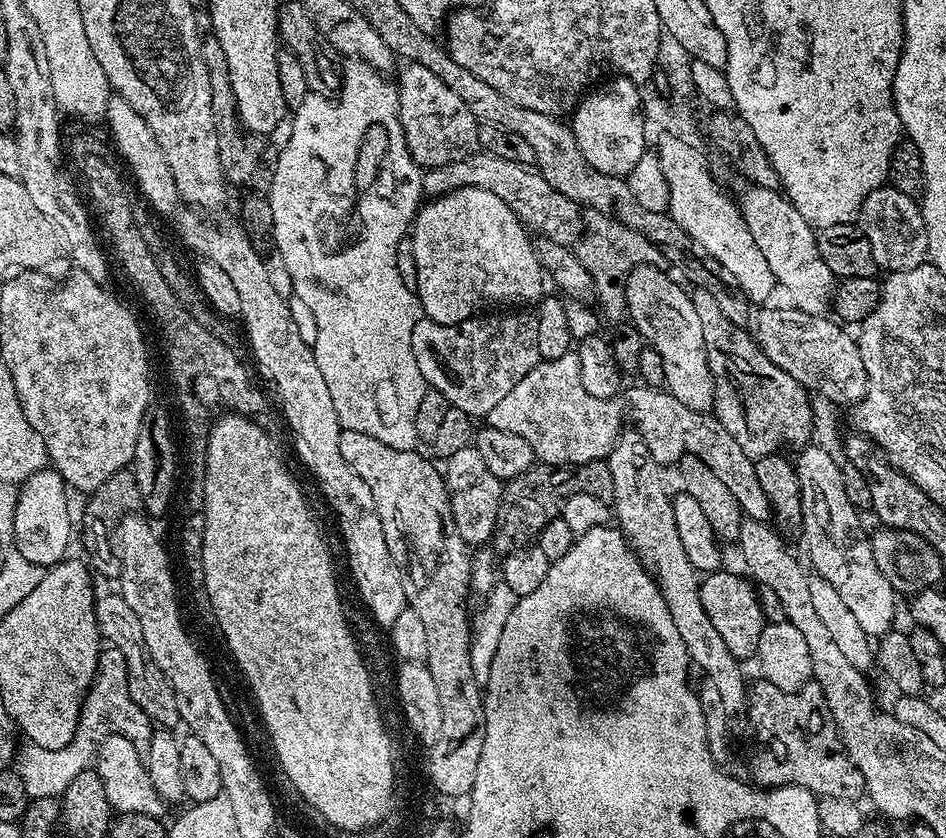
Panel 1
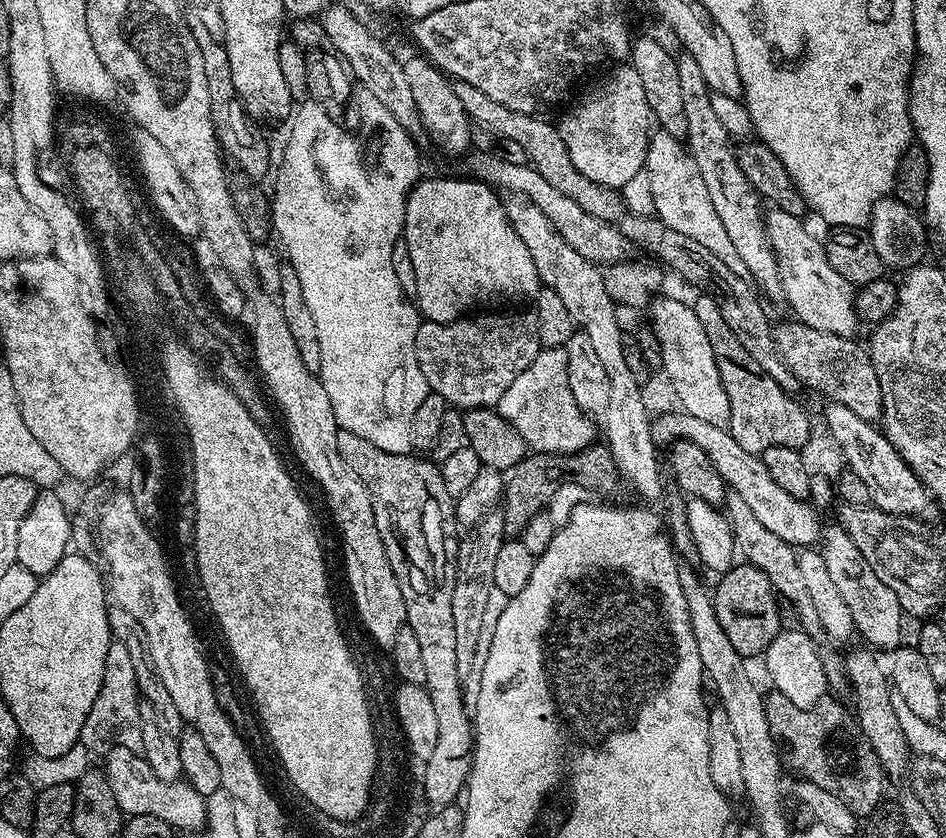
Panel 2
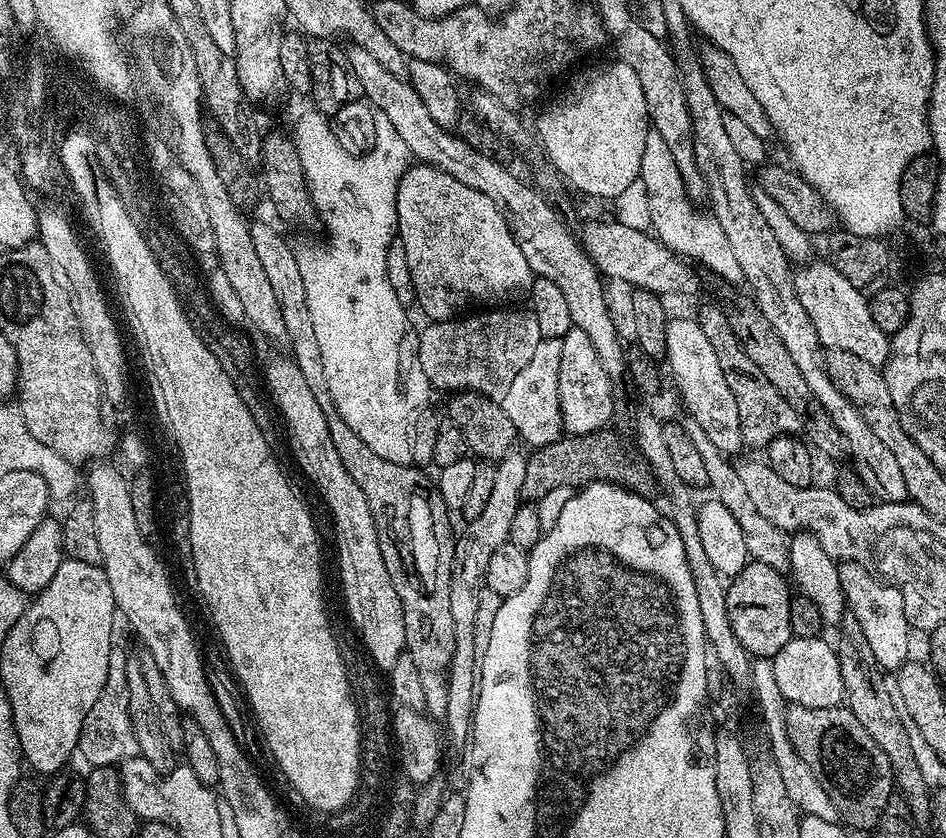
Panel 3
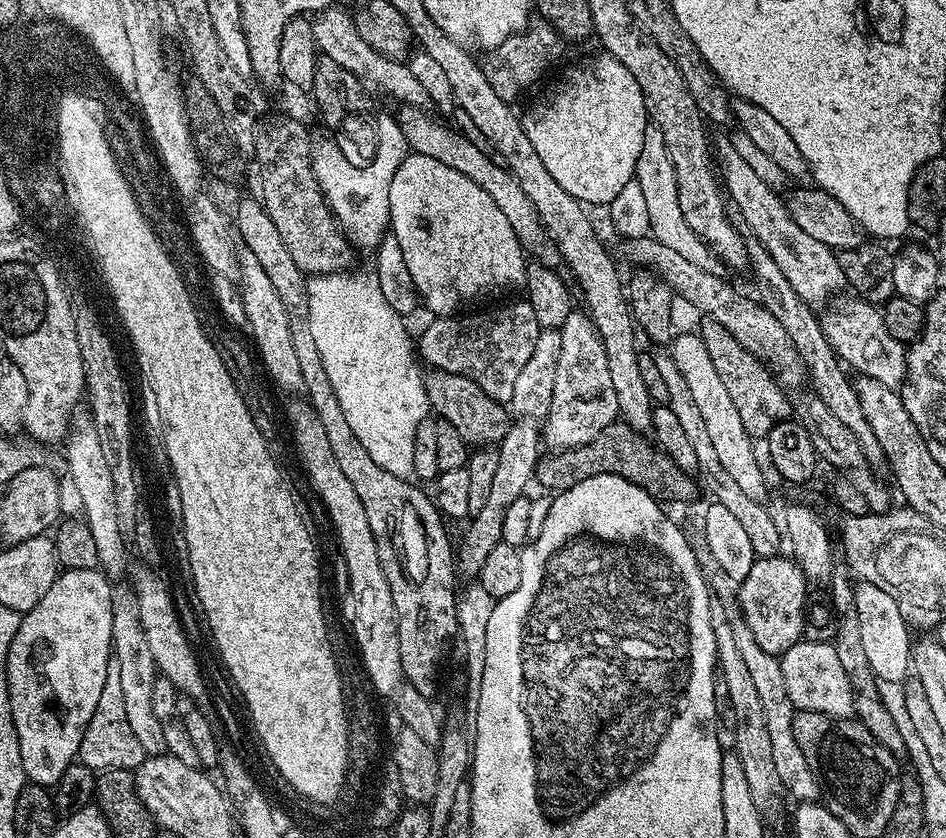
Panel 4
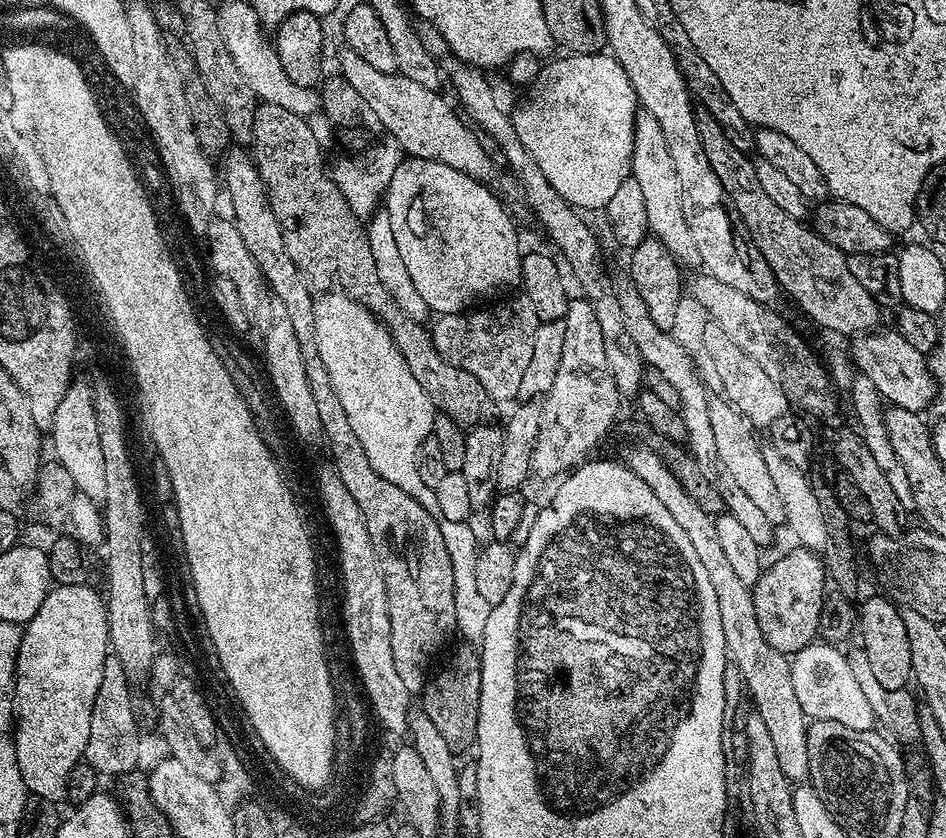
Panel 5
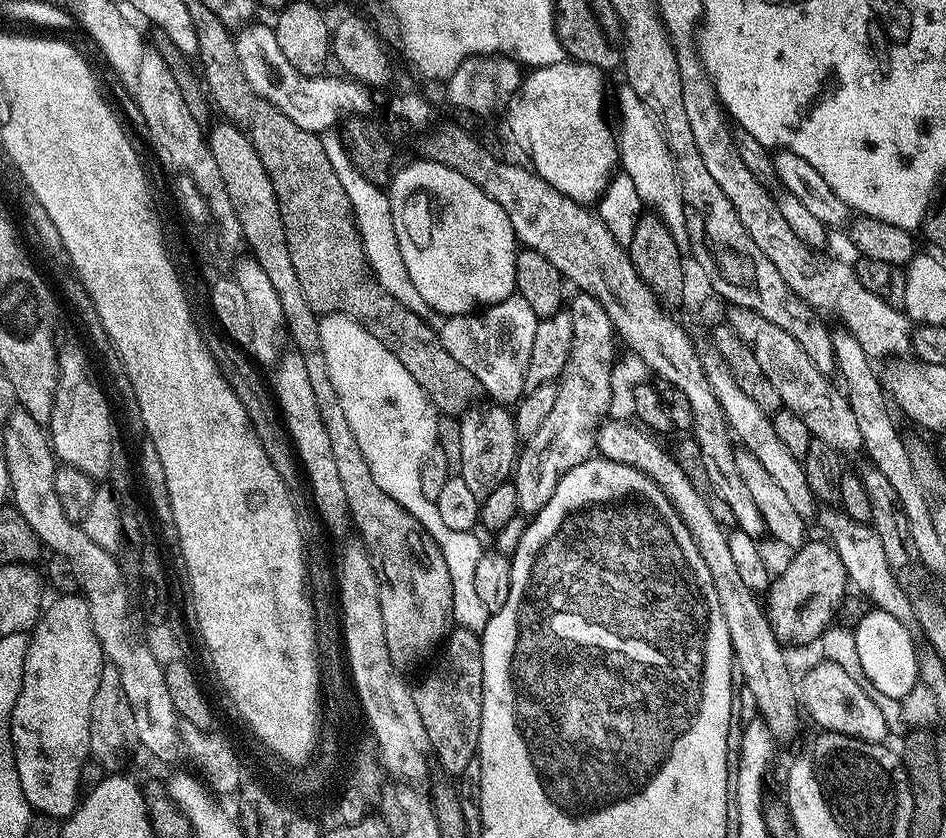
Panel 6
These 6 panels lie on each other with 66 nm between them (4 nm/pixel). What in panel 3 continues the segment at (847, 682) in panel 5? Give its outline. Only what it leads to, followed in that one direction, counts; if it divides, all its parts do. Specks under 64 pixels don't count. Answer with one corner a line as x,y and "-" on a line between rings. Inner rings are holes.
793,636
776,656
771,657
774,666
774,678
778,681
778,690
782,690
788,704
801,704
807,708
838,708
845,703
844,687
842,686
842,670
838,666
836,649
820,636
800,638

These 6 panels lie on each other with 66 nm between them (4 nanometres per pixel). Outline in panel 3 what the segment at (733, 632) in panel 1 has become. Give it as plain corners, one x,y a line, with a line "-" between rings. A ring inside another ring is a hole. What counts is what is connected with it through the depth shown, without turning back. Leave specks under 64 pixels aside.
749,559
748,565
737,576
731,577
726,588
726,610
730,618
730,630
753,658
771,658
792,640
790,608
794,592
787,575
766,562

